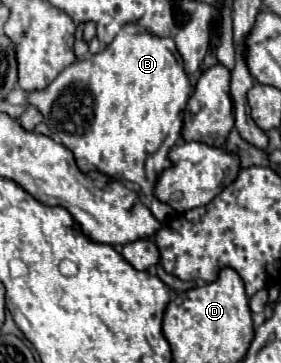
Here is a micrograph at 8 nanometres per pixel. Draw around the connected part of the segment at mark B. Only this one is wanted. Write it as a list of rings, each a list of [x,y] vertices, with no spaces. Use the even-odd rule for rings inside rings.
[[[126,24],[102,52],[90,56],[88,60],[70,64],[46,90],[28,94],[28,100],[40,110],[52,136],[74,152],[76,164],[80,164],[82,172],[100,172],[112,180],[126,180],[138,186],[140,194],[152,202],[150,210],[162,224],[174,214],[174,210],[156,200],[154,188],[160,172],[172,166],[168,152],[182,138],[184,110],[192,92],[184,66],[180,66],[172,48],[176,48],[172,38],[158,38],[138,30],[134,24]]]

